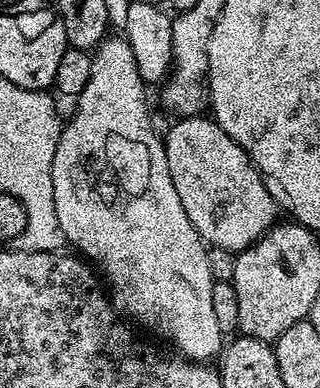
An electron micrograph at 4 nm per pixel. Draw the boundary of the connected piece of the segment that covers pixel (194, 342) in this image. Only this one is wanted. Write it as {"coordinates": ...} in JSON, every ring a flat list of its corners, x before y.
{"coordinates":[[106,36,92,54,92,59,91,79,87,79,87,87,83,87,83,91,75,99,77,110,74,111,73,118,70,121,68,118,64,122,61,138,55,147,55,159,51,163,51,187,55,187,55,216,59,218,59,227,63,227,66,242,70,246,74,245,78,249,74,250,82,258,88,259,99,269,101,265,100,272,103,274,108,288,112,290,113,307,122,318,128,319,130,322,138,321,143,328,150,329,155,336,170,341,177,348,174,350,180,356,194,363,212,362,222,352,223,334,219,323,215,323,215,310,211,304,211,287,214,280,209,266,209,249,195,231,191,219,187,219,187,211,183,211,183,203,179,203,179,191,175,191,175,183,171,183,171,171,167,167,165,142,159,136,158,130,154,129,151,108,149,109,148,103,145,102,146,82,142,81,139,75,139,67,135,67,135,55,131,55,131,47,124,36]]}

